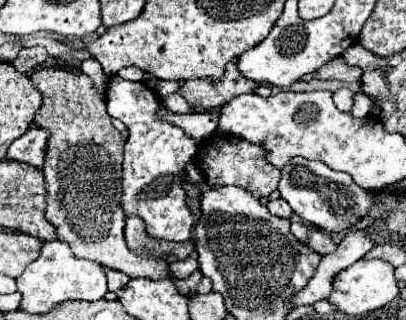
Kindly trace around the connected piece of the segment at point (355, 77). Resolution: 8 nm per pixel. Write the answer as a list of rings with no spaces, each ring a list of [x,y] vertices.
[[[336,57],[334,61],[320,67],[312,75],[314,75],[314,79],[338,79],[338,81],[346,81],[346,83],[358,83],[362,77],[362,69],[348,65],[342,57]]]

